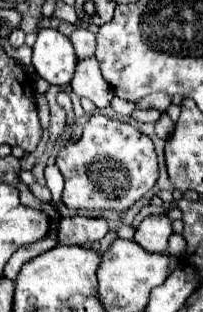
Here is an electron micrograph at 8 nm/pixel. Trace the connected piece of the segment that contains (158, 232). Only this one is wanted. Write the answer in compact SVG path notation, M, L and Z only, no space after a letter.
M149 215L141 221L135 233L135 241L151 253L165 253L167 251L167 241L173 235L173 221L165 215Z

